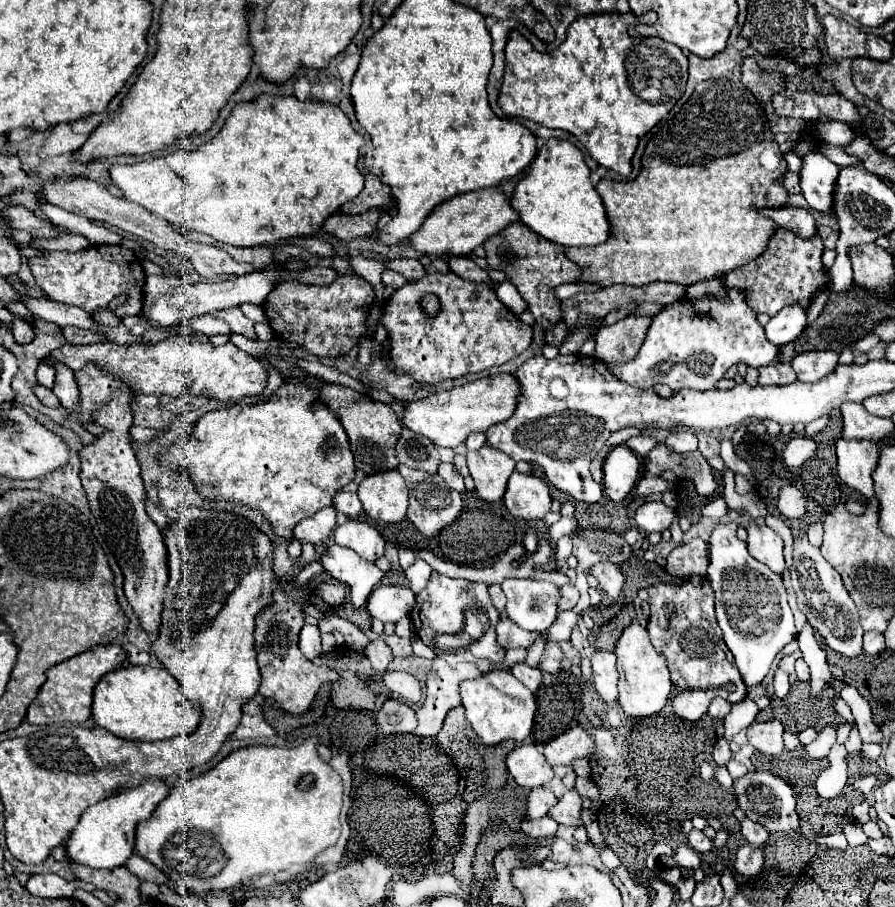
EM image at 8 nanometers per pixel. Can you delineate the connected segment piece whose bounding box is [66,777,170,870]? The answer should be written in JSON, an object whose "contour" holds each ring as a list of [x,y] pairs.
{"contour":[[[148,777],[138,787],[120,791],[114,797],[108,797],[106,801],[92,805],[82,813],[80,823],[76,825],[70,839],[66,841],[68,859],[93,869],[112,870],[118,865],[124,865],[126,859],[134,853],[136,823],[142,819],[148,819],[158,807],[158,803],[168,797],[168,793],[170,793],[170,787],[166,785],[164,779]]]}

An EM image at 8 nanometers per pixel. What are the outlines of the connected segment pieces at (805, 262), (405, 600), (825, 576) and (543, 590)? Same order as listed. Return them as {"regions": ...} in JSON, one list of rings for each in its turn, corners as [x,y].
{"regions":[[[[776,229],[768,239],[768,247],[754,261],[726,273],[724,283],[730,287],[740,287],[756,313],[768,313],[774,317],[782,307],[790,303],[810,305],[816,291],[828,288],[828,273],[820,261],[824,251],[822,237],[816,233],[814,239],[802,239],[786,229]]],[[[380,585],[368,597],[366,609],[374,619],[380,619],[382,623],[396,623],[402,617],[410,615],[414,601],[416,601],[416,595],[408,587]]],[[[794,539],[794,563],[790,567],[792,587],[798,595],[798,607],[814,627],[814,631],[824,639],[824,643],[844,657],[856,657],[862,653],[862,625],[858,621],[858,609],[848,595],[836,569],[820,555],[808,539]]],[[[506,579],[500,583],[508,597],[506,617],[526,631],[546,631],[558,613],[558,587],[548,581]]]]}

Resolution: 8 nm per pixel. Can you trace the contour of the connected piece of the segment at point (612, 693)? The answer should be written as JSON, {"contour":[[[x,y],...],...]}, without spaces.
{"contour":[[[596,651],[592,655],[592,677],[594,677],[594,687],[598,691],[598,695],[602,697],[602,701],[612,703],[618,699],[618,689],[616,689],[616,681],[618,681],[618,671],[616,671],[616,657],[614,653],[606,653],[606,651]]]}

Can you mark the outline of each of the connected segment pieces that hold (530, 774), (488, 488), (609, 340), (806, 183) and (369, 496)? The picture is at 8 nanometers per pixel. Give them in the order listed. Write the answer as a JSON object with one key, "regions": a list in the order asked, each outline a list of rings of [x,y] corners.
{"regions":[[[[534,743],[518,745],[508,755],[506,767],[508,767],[508,773],[514,777],[514,781],[526,789],[544,787],[554,777],[552,767],[546,763],[540,747]]],[[[484,445],[478,451],[468,451],[466,459],[468,459],[470,475],[476,483],[478,497],[488,503],[500,501],[506,491],[508,477],[516,467],[512,457],[508,457],[506,453],[494,447]]],[[[626,317],[614,325],[600,327],[596,333],[594,357],[610,365],[624,365],[632,361],[640,349],[648,325],[650,317]]],[[[812,151],[802,157],[802,169],[798,173],[800,189],[812,209],[830,213],[830,193],[834,191],[838,169],[838,165],[834,165],[818,151]]],[[[394,469],[366,475],[358,485],[358,499],[364,511],[376,521],[396,523],[406,517],[408,489]]]]}

